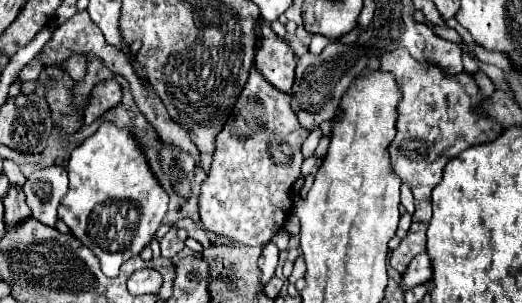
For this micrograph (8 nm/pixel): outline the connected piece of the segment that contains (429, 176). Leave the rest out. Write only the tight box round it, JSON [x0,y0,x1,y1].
[379,49,501,273]

